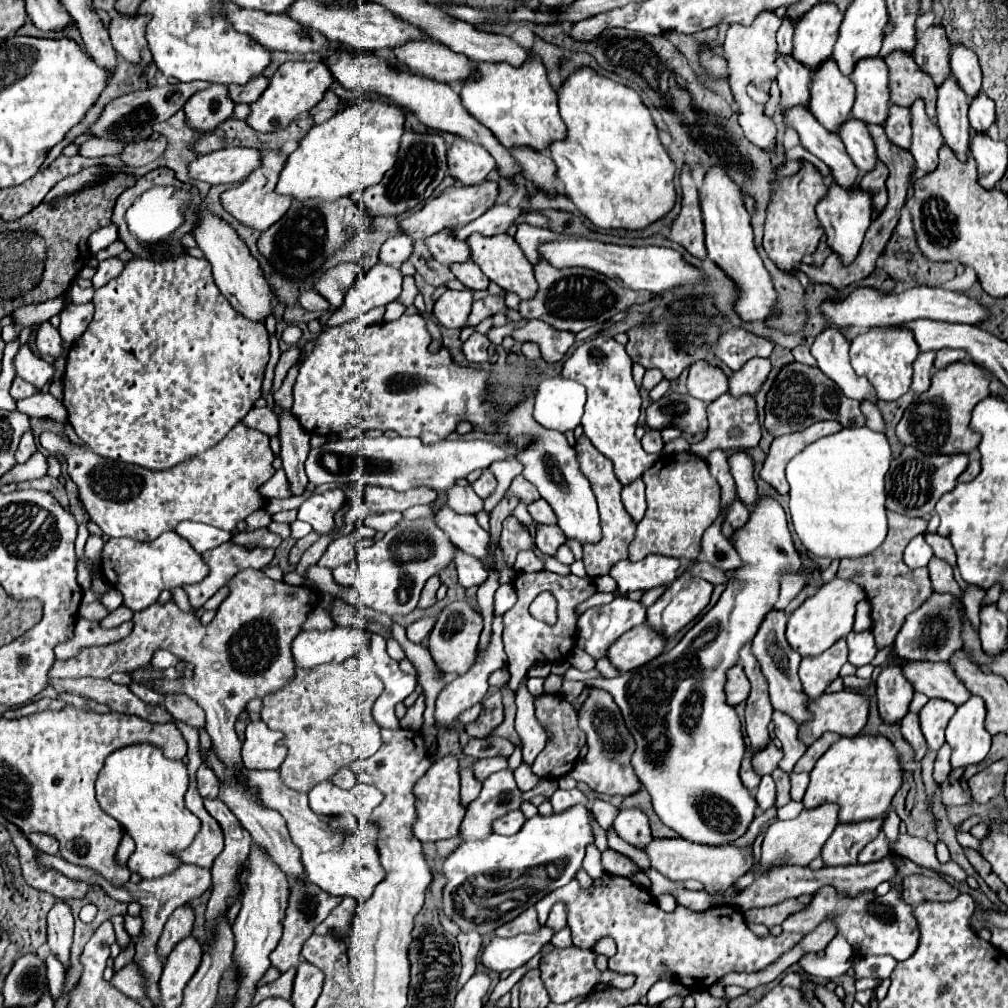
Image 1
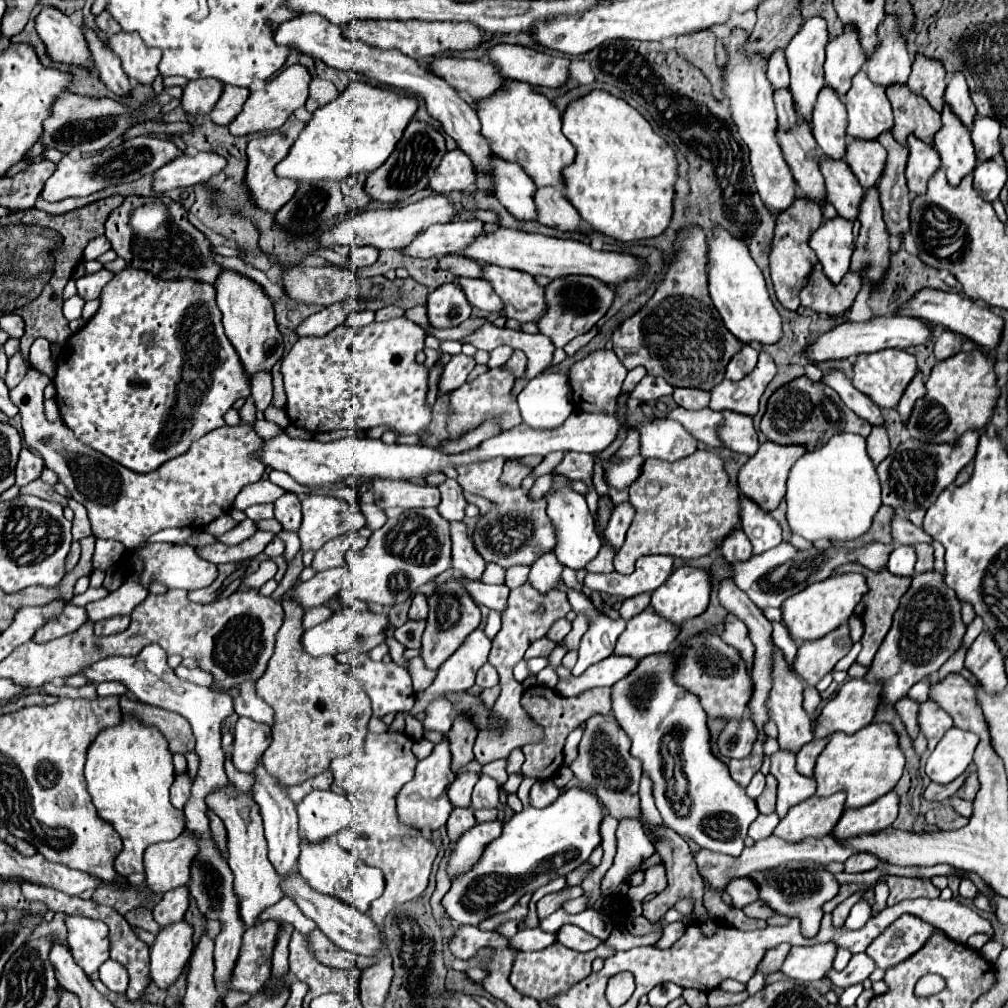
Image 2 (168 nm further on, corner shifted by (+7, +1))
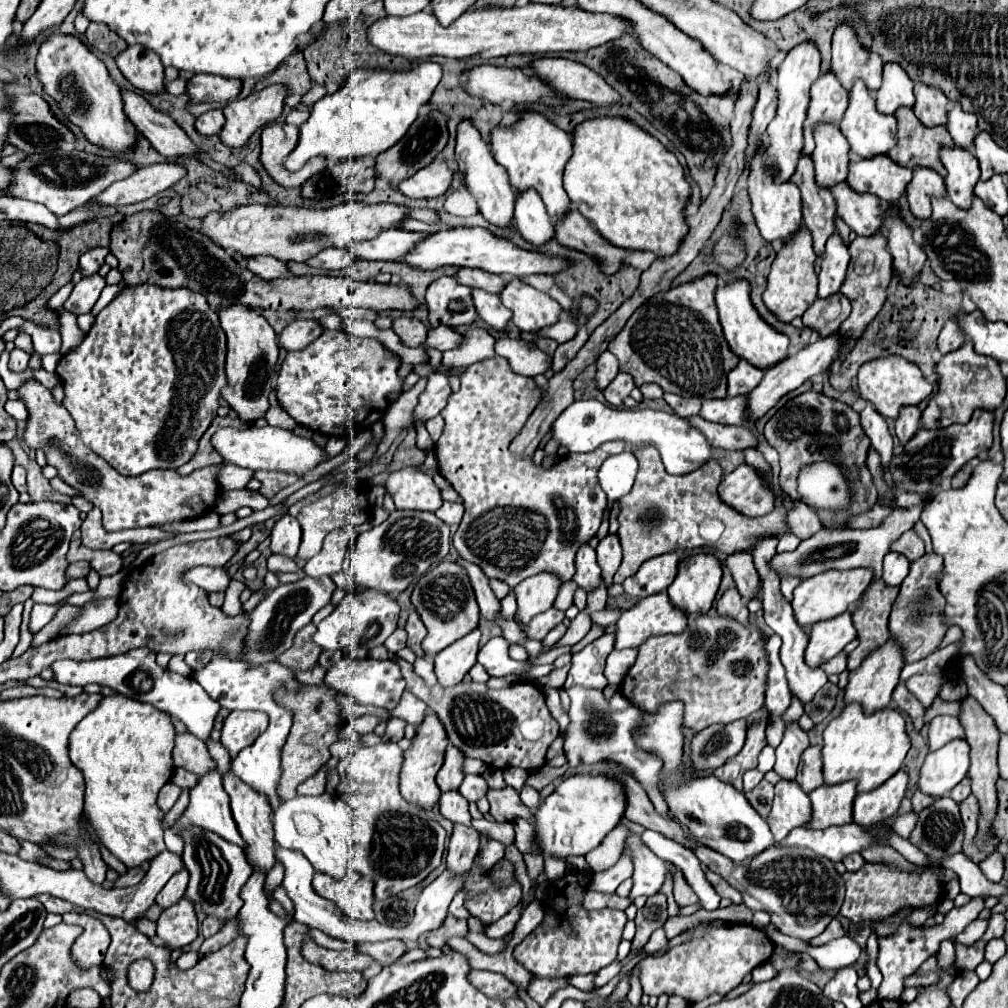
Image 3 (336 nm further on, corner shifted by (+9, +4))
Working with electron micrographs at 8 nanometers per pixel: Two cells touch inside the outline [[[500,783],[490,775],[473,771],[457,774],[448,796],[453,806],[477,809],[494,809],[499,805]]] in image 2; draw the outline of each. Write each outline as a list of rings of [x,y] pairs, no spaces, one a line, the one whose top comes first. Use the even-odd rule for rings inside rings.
[[[463,771],[457,774],[455,782],[451,784],[448,796],[453,806],[470,807],[473,788],[479,781],[480,774],[473,771]]]
[[[480,774],[479,781],[477,781],[473,788],[472,800],[470,808],[477,809],[494,809],[499,805],[499,789],[500,783],[496,778],[490,775]]]

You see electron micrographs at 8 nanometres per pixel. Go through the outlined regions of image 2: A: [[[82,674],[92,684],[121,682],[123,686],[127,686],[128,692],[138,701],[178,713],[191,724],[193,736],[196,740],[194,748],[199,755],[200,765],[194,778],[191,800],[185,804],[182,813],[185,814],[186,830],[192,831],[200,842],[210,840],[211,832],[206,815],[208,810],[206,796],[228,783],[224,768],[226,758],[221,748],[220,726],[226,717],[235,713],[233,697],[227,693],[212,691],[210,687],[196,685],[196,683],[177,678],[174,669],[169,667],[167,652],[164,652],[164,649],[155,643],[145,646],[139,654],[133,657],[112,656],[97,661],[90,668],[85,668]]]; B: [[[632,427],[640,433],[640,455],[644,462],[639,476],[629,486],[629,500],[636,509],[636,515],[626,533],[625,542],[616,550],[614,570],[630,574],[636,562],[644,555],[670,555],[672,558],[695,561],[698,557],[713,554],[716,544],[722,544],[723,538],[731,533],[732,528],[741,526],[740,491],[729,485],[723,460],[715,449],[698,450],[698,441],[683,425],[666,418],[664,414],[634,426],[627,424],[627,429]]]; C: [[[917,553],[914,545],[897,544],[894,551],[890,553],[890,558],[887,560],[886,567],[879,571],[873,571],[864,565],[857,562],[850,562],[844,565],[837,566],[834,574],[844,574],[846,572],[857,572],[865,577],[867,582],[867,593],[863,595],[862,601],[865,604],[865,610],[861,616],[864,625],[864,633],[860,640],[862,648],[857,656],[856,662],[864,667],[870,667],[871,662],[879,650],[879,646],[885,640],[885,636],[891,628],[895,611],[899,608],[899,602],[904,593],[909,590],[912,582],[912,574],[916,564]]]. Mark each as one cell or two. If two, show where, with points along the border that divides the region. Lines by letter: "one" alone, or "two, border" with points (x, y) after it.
A: one
B: two, border (697, 450), (672, 461), (656, 457), (644, 460)
C: two, border (885, 568), (897, 575), (911, 576)

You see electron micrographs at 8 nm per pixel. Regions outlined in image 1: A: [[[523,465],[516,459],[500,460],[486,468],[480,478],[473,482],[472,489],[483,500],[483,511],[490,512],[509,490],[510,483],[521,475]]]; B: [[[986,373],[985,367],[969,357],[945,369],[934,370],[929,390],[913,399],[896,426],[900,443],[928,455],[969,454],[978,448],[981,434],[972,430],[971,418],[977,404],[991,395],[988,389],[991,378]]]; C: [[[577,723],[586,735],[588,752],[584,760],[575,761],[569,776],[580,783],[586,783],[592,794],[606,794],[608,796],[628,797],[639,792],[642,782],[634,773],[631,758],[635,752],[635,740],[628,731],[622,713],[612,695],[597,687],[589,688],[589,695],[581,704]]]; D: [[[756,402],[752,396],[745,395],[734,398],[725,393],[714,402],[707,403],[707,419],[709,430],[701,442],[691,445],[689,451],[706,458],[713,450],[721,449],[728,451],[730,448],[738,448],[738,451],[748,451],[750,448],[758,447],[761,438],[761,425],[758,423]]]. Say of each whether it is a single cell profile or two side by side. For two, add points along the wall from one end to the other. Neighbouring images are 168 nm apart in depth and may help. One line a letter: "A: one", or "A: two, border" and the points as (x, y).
A: two, border (489, 468), (496, 480), (496, 484), (491, 494), (483, 500)
B: one
C: one
D: one

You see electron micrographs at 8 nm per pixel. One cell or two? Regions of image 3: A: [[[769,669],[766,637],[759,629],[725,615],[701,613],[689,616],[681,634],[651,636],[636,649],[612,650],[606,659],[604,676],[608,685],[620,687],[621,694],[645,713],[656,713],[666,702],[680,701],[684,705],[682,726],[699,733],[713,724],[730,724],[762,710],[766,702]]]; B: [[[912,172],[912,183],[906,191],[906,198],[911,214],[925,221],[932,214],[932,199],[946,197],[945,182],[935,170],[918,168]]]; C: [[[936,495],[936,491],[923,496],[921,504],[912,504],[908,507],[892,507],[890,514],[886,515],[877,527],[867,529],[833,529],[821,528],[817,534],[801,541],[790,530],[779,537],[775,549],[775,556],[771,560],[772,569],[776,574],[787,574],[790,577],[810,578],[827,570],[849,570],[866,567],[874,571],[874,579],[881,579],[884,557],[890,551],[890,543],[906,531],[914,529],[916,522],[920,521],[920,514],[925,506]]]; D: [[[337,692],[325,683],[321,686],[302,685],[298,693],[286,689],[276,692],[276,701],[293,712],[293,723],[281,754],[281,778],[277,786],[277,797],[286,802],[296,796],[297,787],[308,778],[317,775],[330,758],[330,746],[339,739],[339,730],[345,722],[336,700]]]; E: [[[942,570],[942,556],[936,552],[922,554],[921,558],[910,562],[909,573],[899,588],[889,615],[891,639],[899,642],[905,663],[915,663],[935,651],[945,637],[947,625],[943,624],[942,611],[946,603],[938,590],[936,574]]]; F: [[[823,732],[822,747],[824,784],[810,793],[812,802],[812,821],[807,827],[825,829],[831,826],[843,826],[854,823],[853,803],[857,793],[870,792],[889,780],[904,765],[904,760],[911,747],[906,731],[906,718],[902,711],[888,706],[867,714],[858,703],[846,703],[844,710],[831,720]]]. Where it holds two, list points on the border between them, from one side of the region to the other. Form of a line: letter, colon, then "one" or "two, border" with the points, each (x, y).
A: two, border (636, 649), (635, 659), (621, 678), (620, 686)
B: one
C: two, border (801, 541), (794, 550), (776, 553)
D: one
E: one
F: two, border (824, 784), (853, 779), (857, 783), (855, 789), (857, 792)

